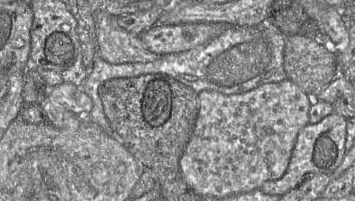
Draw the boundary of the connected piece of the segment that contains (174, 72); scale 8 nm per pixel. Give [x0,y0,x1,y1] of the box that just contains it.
[37,22,287,141]

